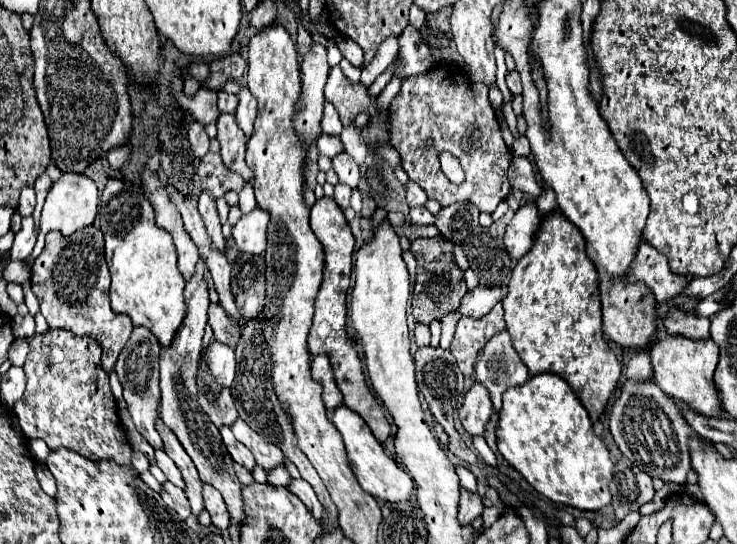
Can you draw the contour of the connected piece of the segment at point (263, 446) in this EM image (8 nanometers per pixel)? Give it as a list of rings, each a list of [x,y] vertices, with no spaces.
[[[238,419],[230,429],[232,429],[234,437],[252,451],[256,463],[264,471],[272,471],[284,463],[284,455],[280,453],[280,449],[276,449],[276,445],[272,445],[270,441],[260,437],[256,431],[252,431],[248,425],[244,425],[244,421]]]

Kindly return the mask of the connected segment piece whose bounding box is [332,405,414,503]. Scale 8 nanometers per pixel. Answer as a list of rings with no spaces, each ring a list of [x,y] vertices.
[[[340,405],[334,409],[332,415],[332,423],[336,425],[336,429],[340,431],[342,439],[344,439],[344,447],[346,447],[346,455],[350,461],[350,469],[356,475],[358,483],[362,485],[362,489],[366,493],[370,493],[376,499],[384,499],[390,503],[396,501],[408,501],[412,489],[414,489],[414,481],[410,479],[410,475],[400,469],[396,465],[396,461],[392,457],[388,457],[380,445],[380,441],[372,435],[370,427],[366,425],[366,421],[352,409],[348,409],[346,405]]]

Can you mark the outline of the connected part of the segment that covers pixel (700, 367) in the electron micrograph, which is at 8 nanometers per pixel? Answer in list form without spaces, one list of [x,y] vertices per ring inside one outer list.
[[[666,335],[650,347],[650,359],[654,367],[654,381],[664,393],[700,415],[720,415],[720,405],[716,405],[716,393],[712,393],[712,369],[716,369],[718,361],[718,345],[712,339],[694,341],[682,335]]]

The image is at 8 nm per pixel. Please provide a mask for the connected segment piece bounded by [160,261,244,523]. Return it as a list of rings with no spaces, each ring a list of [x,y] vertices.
[[[198,261],[194,279],[188,281],[186,285],[186,319],[184,325],[180,327],[180,333],[176,335],[176,341],[170,347],[161,348],[160,352],[160,389],[162,389],[162,403],[160,403],[160,417],[164,419],[164,425],[172,429],[172,433],[178,437],[178,441],[184,445],[186,453],[194,461],[200,479],[204,483],[210,483],[216,487],[228,507],[230,519],[234,523],[240,523],[244,517],[242,511],[242,487],[234,475],[234,461],[228,457],[228,451],[222,451],[222,441],[218,427],[204,415],[204,411],[198,405],[198,389],[196,389],[196,375],[200,367],[200,345],[202,345],[202,335],[206,329],[206,309],[210,305],[208,301],[208,287],[206,281],[202,279],[204,273],[204,261]]]

